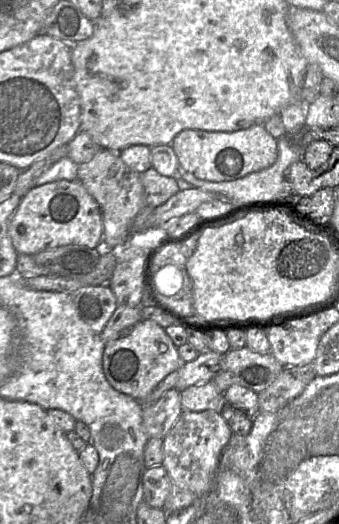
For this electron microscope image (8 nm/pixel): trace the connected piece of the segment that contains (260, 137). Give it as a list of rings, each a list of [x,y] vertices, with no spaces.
[[[262,124],[233,132],[182,130],[172,140],[171,147],[181,168],[212,182],[237,180],[270,167],[278,157],[277,139]]]

